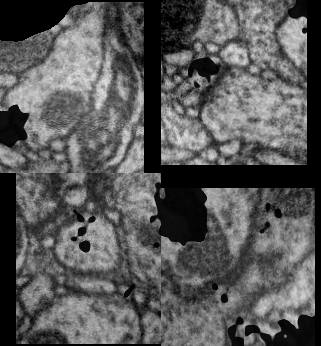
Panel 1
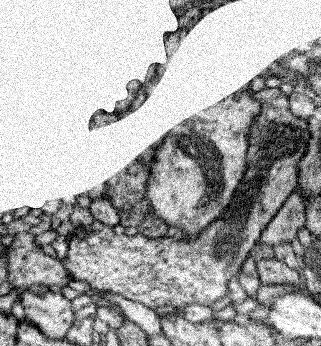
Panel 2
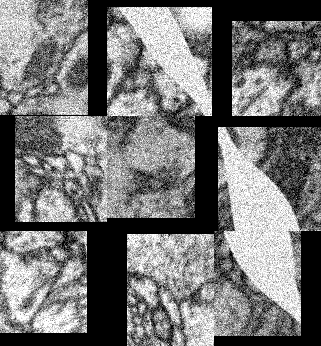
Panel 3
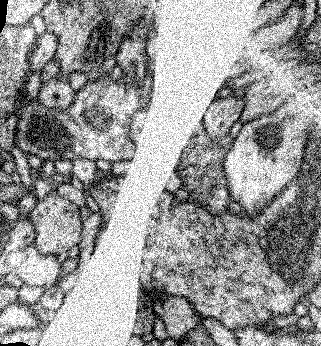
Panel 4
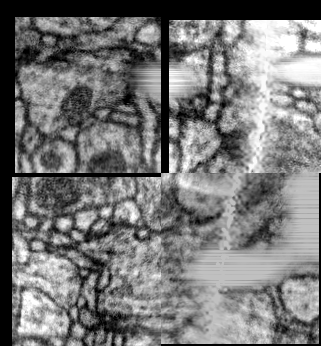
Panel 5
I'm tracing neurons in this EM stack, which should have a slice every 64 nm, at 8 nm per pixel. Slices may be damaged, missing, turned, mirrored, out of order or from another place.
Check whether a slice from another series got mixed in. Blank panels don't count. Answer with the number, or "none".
none

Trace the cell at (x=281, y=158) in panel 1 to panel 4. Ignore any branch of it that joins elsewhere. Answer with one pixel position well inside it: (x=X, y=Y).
(x=225, y=341)

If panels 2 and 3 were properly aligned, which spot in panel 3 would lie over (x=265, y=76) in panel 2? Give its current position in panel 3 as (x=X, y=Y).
(x=320, y=44)

